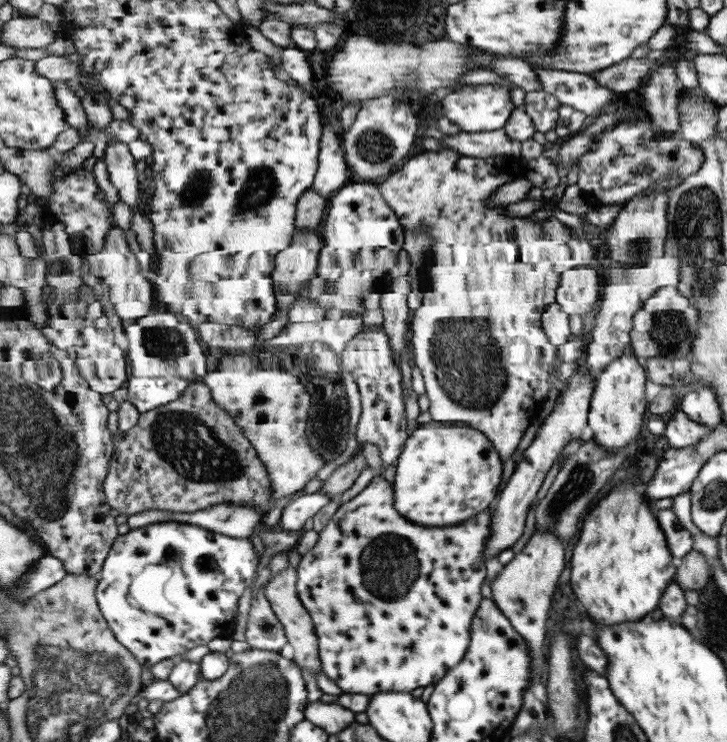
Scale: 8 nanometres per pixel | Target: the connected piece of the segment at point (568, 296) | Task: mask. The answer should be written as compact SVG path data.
M594 266L566 270L557 289L557 304L567 314L588 314L596 309L602 296L600 272Z

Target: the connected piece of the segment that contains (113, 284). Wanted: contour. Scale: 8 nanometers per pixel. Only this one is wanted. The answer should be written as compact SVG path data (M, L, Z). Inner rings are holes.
M114 222L114 227L108 234L107 241L105 241L105 249L99 252L97 255L89 256L85 258L87 264L86 269L89 273L98 276L103 280L103 284L107 287L107 302L114 306L116 314L126 323L134 322L138 318L143 316L149 316L151 308L153 308L153 302L155 301L155 286L147 280L143 274L141 274L141 268L139 268L139 260L137 256L129 250L129 244L127 244L127 236L125 231L117 227Z

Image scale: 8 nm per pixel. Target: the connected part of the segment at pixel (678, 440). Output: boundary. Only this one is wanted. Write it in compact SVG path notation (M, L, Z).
M674 410L664 419L664 435L667 438L667 444L673 448L692 445L709 434L711 429L704 424L693 422L681 411Z

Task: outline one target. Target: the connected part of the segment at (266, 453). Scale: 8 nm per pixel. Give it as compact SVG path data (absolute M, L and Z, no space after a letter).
M228 354L225 358L221 357L219 368L209 372L205 382L212 390L213 402L231 415L235 424L241 428L241 431L256 448L261 462L267 467L272 484L271 506L278 500L295 494L297 490L303 490L326 464L321 454L311 446L307 434L307 420L309 420L309 412L311 412L313 402L311 402L311 394L307 392L307 388L301 384L301 380L297 376L289 374L288 370L261 368L259 359L254 355Z

